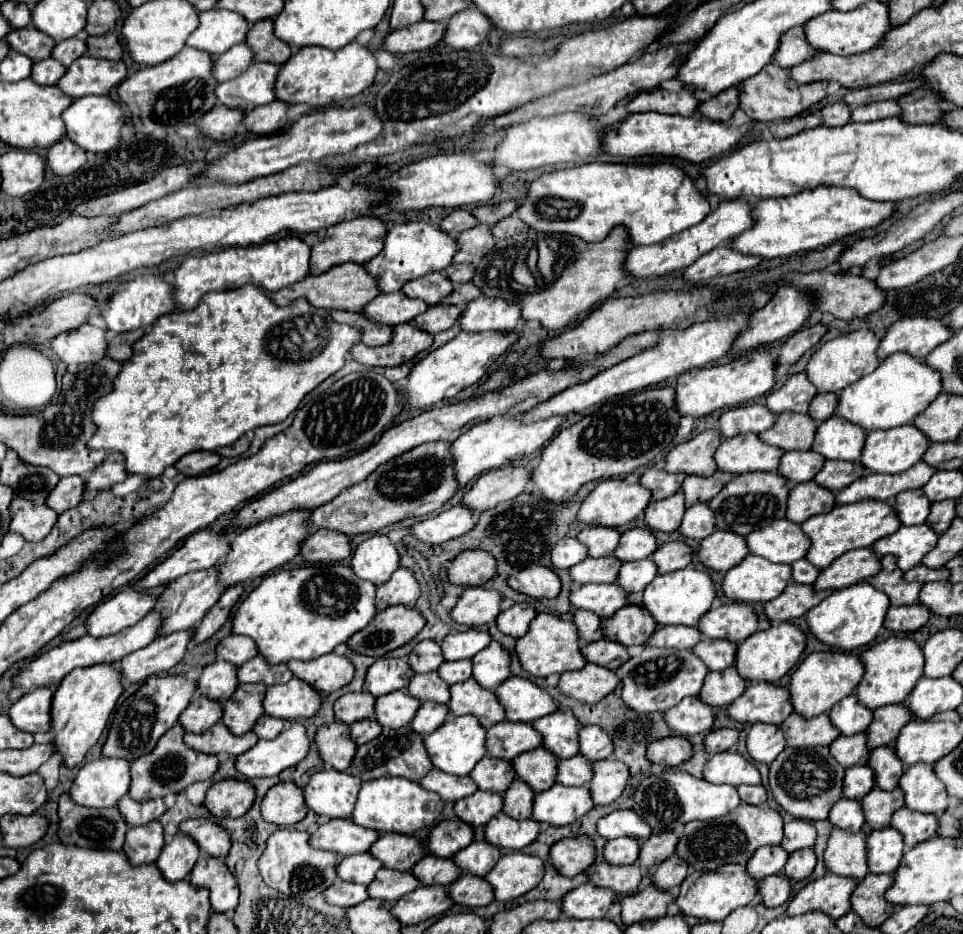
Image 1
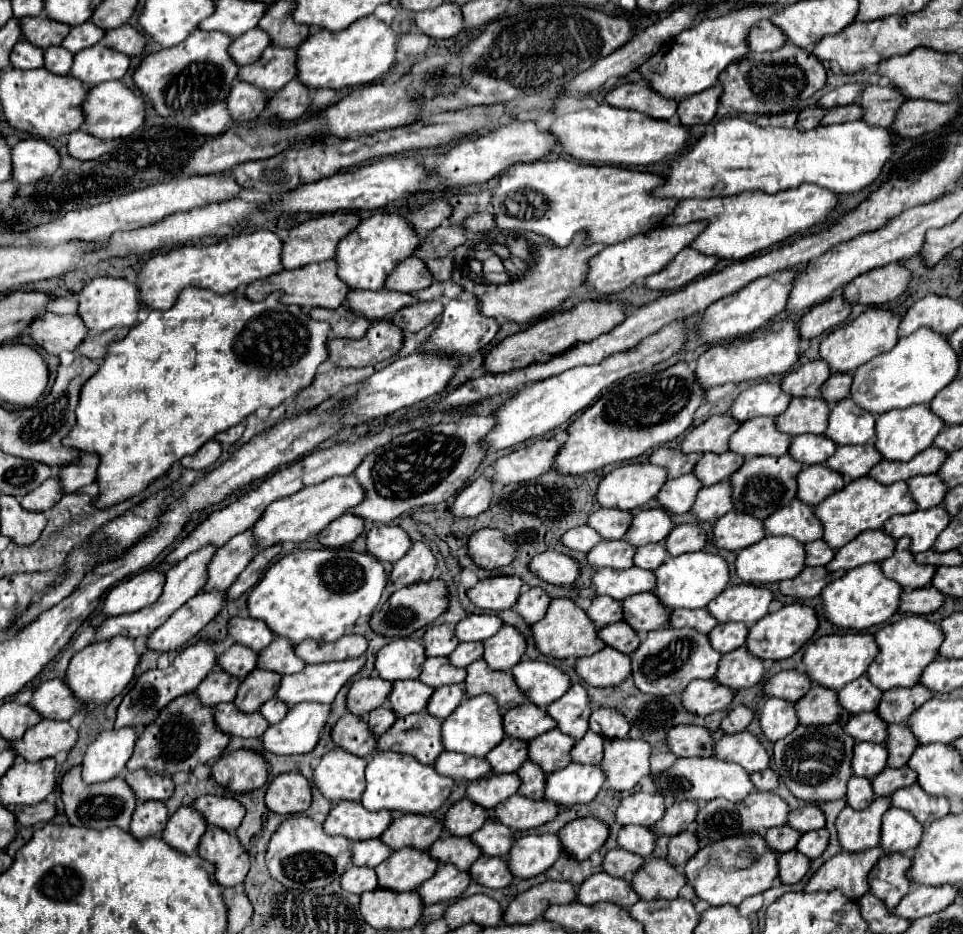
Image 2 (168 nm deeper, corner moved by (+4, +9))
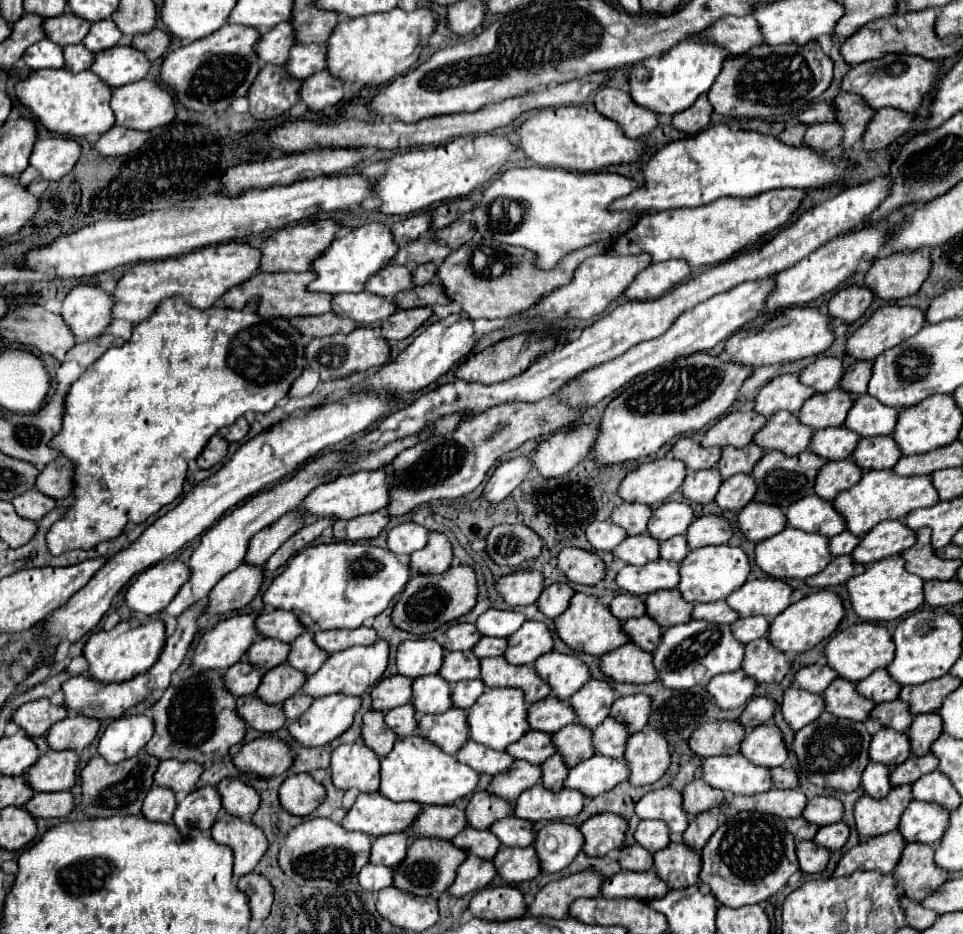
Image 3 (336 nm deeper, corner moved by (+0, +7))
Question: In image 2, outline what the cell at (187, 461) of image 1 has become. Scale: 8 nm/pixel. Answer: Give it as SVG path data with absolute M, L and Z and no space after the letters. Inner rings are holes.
M210 441L210 443L204 443L194 455L186 455L180 463L188 469L206 469L210 467L216 459L220 457L220 443L218 441Z

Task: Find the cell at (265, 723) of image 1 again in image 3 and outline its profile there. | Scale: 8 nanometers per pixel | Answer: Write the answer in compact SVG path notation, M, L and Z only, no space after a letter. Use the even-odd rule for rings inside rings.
M296 693L294 697L284 701L284 713L288 719L298 719L302 713L306 713L306 709L312 705L314 697L308 697L304 693Z

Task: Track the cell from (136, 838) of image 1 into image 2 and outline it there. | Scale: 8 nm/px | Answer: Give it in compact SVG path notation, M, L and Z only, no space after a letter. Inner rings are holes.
M158 801L138 803L134 809L134 815L132 815L130 835L138 841L156 837L164 829L166 821L168 821L168 813L166 813L164 803L158 803Z

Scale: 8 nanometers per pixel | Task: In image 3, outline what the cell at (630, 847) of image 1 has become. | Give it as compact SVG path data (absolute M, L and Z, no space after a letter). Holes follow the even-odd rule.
M660 819L640 821L634 837L644 849L648 849L650 853L656 853L670 843L670 827L666 821L660 821Z

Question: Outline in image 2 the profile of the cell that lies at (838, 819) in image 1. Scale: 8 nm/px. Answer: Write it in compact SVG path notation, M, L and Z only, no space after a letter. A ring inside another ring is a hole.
M852 777L848 781L848 791L846 791L846 805L852 809L860 811L866 809L874 801L874 793L870 791L870 779L862 777Z

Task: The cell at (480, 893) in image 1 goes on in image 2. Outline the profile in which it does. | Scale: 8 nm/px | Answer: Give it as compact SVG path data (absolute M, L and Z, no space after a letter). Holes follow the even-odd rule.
M480 855L472 867L470 867L470 877L474 883L490 887L490 889L502 889L506 887L514 877L510 875L504 859L486 859Z

